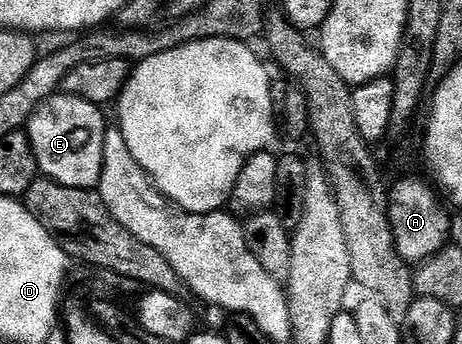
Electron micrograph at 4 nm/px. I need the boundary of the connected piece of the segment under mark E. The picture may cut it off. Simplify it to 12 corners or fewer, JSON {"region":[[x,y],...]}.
{"region":[[56,94],[25,129],[44,177],[94,189],[109,127]]}

